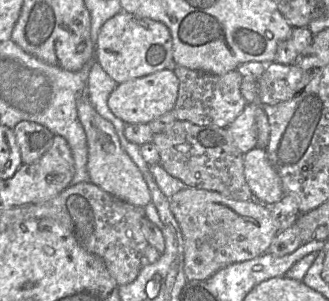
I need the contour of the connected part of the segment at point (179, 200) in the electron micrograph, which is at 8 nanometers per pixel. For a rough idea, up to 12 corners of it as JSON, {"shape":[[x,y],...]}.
{"shape":[[187,187],[169,198],[187,281],[266,253],[271,211]]}

